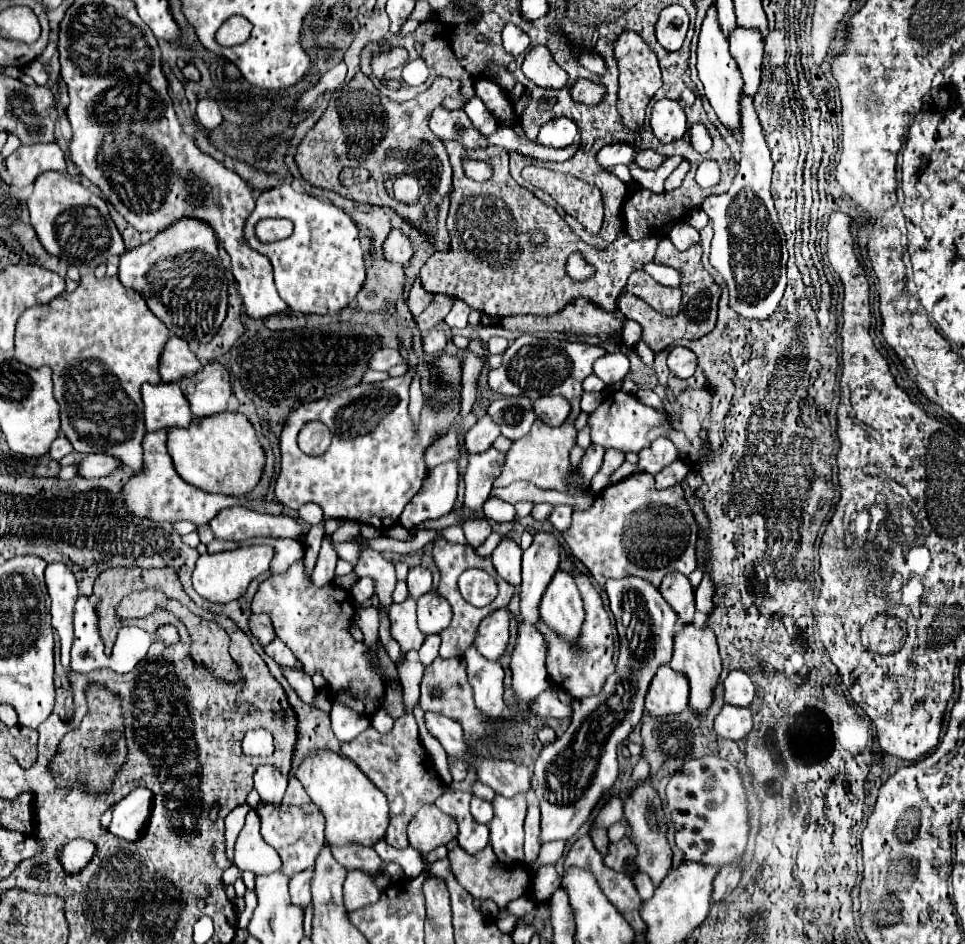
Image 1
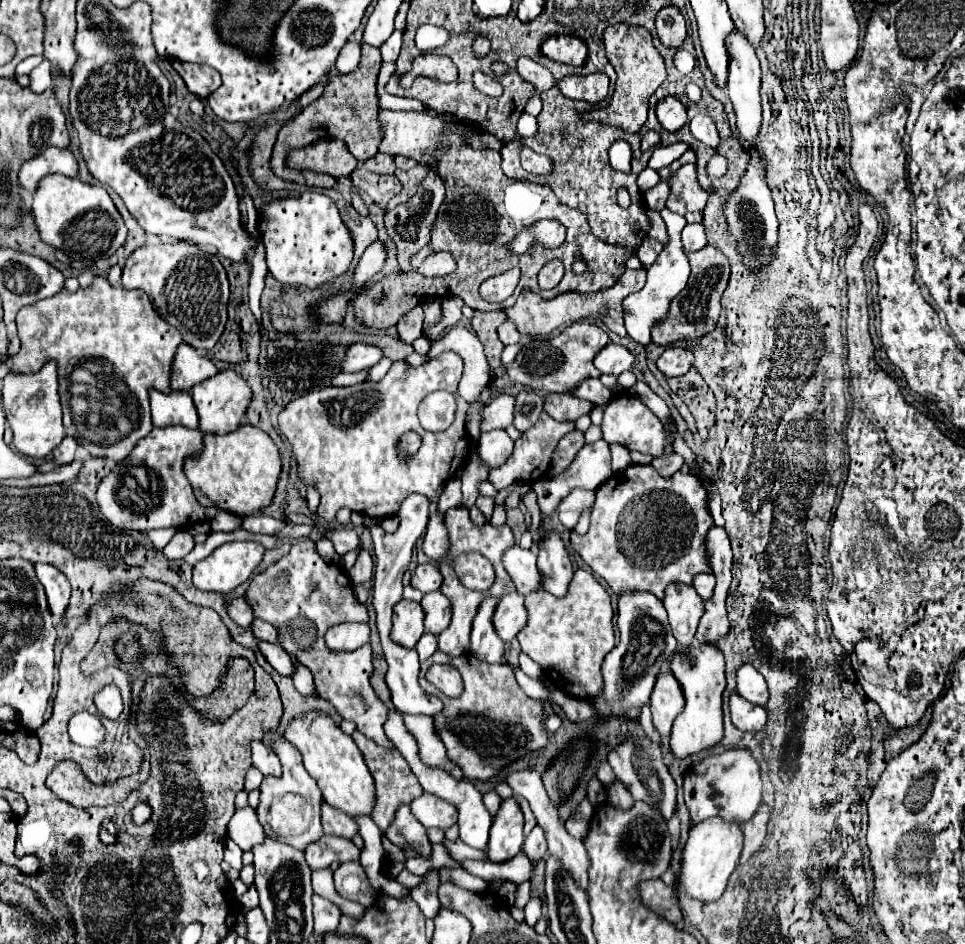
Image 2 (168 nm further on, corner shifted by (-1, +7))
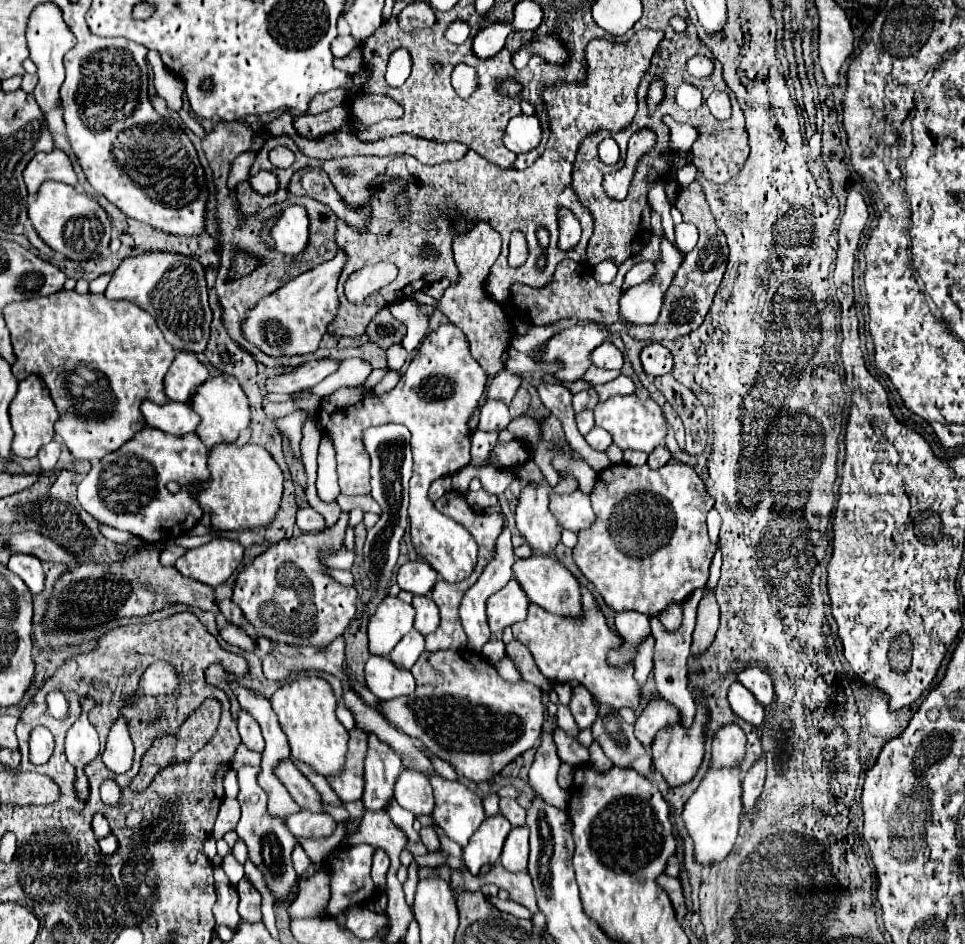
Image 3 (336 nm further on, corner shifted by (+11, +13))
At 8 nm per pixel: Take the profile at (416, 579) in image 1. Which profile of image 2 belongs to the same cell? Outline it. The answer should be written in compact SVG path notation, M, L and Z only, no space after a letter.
M419 564L411 578L411 586L421 590L423 594L439 590L441 582L443 582L443 576L441 576L437 564Z

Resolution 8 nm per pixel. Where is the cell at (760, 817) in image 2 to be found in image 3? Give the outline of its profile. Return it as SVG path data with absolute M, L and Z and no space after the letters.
M765 758L757 760L755 766L743 776L743 814L749 814L755 804L757 804L757 798L761 796L763 792L763 782L765 782Z

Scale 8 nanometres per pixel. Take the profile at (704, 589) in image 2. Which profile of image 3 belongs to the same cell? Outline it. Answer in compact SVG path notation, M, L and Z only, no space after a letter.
M703 588L695 590L685 602L683 602L683 624L681 628L670 634L664 630L661 622L657 616L652 617L650 620L651 630L653 630L653 636L655 636L655 650L653 650L653 678L657 682L657 690L661 696L669 698L679 714L683 714L683 720L691 720L695 716L695 706L693 706L693 698L687 690L687 658L691 654L689 646L691 646L691 634L693 634L693 628L695 628L695 610L697 610L697 604L699 600L703 598Z

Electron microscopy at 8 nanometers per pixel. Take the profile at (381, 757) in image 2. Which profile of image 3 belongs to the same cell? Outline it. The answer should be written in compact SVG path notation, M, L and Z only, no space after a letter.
M359 728L351 730L349 738L349 752L345 770L339 778L329 778L331 788L339 794L345 802L357 802L363 800L363 788L365 788L365 756L367 756L367 734Z

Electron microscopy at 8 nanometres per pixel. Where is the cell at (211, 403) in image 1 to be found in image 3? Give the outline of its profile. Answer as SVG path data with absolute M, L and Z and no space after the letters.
M219 374L215 378L205 380L191 398L191 408L201 416L201 424L197 426L197 436L203 440L207 448L219 442L235 442L239 432L249 426L249 406L247 396L241 390L241 384L235 376Z

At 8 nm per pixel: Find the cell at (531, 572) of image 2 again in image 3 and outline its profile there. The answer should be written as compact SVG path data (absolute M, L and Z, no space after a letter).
M531 556L531 558L517 558L513 564L513 576L527 594L527 598L551 614L559 616L579 616L581 614L581 594L577 578L561 566L559 560L553 556Z

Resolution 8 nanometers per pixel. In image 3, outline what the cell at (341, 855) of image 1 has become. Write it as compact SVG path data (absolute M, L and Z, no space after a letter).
M281 762L279 764L279 780L283 780L283 784L287 786L289 794L295 798L295 802L303 808L303 810L309 810L309 812L325 812L323 810L323 798L321 794L315 790L315 786L301 774L301 770L291 762Z

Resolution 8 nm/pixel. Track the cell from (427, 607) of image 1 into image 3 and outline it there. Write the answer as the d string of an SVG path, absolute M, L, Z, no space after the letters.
M413 596L413 608L417 610L417 614L415 614L415 630L419 630L423 636L435 632L437 626L439 626L439 608L435 606L435 602L429 596Z

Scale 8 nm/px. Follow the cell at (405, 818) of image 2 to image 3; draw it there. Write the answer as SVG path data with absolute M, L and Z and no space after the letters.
M369 734L371 750L365 762L367 788L363 804L369 812L387 812L389 802L393 800L393 788L399 772L403 770L401 758L383 742L379 742L373 734Z

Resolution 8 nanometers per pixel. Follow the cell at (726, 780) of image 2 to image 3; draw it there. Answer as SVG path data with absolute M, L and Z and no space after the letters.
M737 724L723 726L713 740L711 768L735 768L745 758L745 734Z

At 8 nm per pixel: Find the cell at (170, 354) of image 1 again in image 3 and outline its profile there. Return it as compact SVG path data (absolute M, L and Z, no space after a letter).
M177 352L165 376L165 394L169 400L189 402L195 394L195 388L207 378L209 370L197 360L195 354Z

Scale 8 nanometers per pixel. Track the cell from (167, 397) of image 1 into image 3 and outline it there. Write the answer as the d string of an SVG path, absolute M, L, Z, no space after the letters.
M143 400L141 412L151 426L171 432L171 434L195 432L197 424L199 424L199 416L191 410L189 404L183 404L183 402L169 400L159 406L151 400Z

